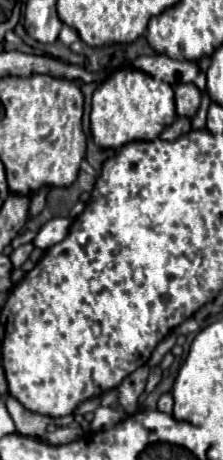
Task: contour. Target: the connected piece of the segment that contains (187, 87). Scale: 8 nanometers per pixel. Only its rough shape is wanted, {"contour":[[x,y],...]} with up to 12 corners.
{"contour":[[195,84],[175,86],[177,116],[193,118],[201,104]]}

